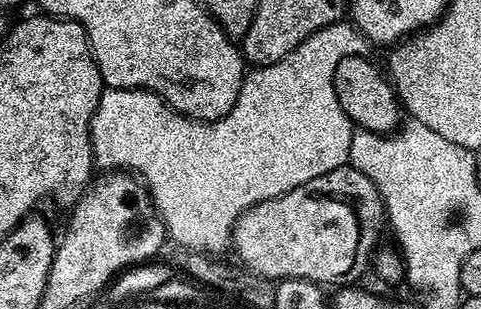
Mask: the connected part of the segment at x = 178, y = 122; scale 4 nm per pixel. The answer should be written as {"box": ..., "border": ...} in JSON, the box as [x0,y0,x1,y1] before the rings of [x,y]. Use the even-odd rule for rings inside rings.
{"box":[92,20,370,249],"border":[[[341,20],[330,24],[326,28],[314,32],[306,40],[302,40],[302,44],[298,44],[298,48],[294,48],[294,52],[290,52],[287,58],[278,60],[269,66],[249,69],[244,75],[244,83],[238,92],[238,100],[234,104],[234,108],[230,108],[230,112],[226,112],[226,116],[219,118],[217,122],[198,122],[194,118],[186,117],[185,114],[179,114],[159,94],[150,90],[105,89],[104,93],[100,95],[98,108],[92,117],[92,156],[95,165],[104,172],[131,172],[133,175],[139,176],[149,196],[152,197],[152,202],[156,205],[157,214],[163,218],[165,226],[172,228],[176,238],[180,238],[180,241],[186,242],[190,246],[219,249],[224,245],[225,235],[232,234],[236,221],[254,204],[282,196],[286,192],[306,184],[306,180],[318,180],[318,176],[326,176],[338,167],[348,165],[350,140],[354,127],[352,121],[346,116],[346,112],[342,112],[342,104],[338,104],[338,96],[334,92],[334,68],[338,68],[338,64],[342,60],[346,60],[346,56],[367,55],[368,49],[370,49],[368,39],[357,26],[352,25],[351,21]]]}

